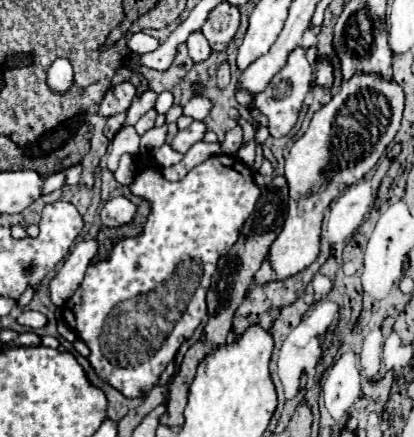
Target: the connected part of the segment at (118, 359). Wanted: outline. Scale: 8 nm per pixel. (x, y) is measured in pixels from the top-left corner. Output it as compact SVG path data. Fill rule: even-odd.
M142 154L138 158L138 170L136 170L136 176L134 180L130 182L130 192L142 200L146 200L150 204L150 216L142 228L142 234L138 236L132 236L132 238L122 238L118 240L112 250L110 250L110 256L106 260L100 260L100 262L94 262L88 266L86 270L86 276L82 280L82 284L78 286L78 290L74 292L74 296L68 300L68 304L62 306L62 316L64 320L68 322L68 326L78 334L78 338L82 338L86 342L86 346L90 348L90 364L92 368L98 372L100 378L104 378L110 386L114 386L116 390L120 390L124 396L128 398L138 398L138 396L144 396L158 380L158 376L162 374L162 370L166 368L168 362L174 360L180 344L184 340L188 340L194 330L200 326L200 322L204 318L208 318L206 314L206 292L210 288L210 278L212 274L216 272L216 264L218 260L238 242L238 236L242 232L242 226L246 222L246 218L254 212L256 208L256 202L258 202L258 196L260 196L260 188L254 184L254 176L252 176L252 170L238 158L234 156L226 156L226 154L216 154L216 156L210 156L208 160L204 160L202 164L198 164L193 168L180 182L168 182L160 168L150 160L148 154Z

